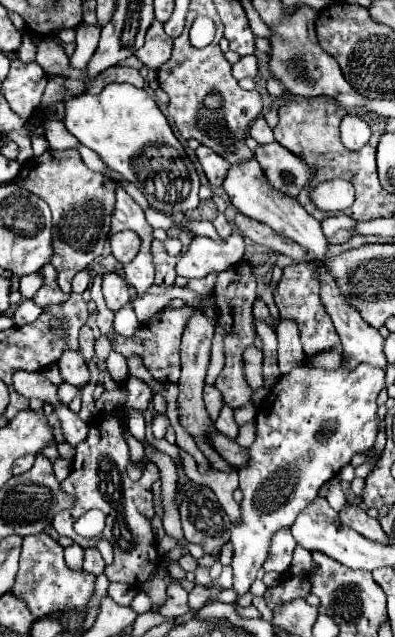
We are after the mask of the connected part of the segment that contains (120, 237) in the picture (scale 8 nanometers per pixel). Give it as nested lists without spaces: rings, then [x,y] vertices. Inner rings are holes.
[[[129,231],[115,233],[109,239],[111,239],[111,251],[121,265],[127,265],[129,261],[133,261],[133,257],[141,249],[141,239],[135,233],[129,233]]]

